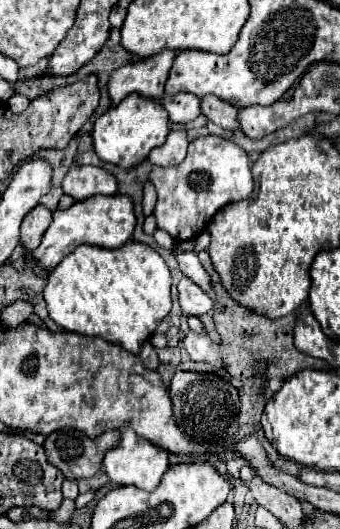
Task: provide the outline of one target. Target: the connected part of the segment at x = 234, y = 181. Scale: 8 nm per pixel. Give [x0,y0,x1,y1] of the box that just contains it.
[149,134,253,240]

